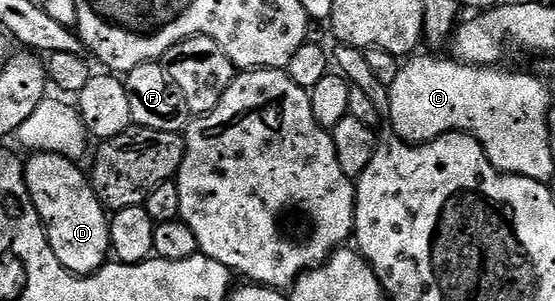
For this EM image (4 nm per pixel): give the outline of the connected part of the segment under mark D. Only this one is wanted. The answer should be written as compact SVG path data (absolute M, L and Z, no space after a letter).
M38 152L27 157L24 181L58 262L77 276L91 276L110 260L110 216L94 194L91 179L80 166L64 156Z

